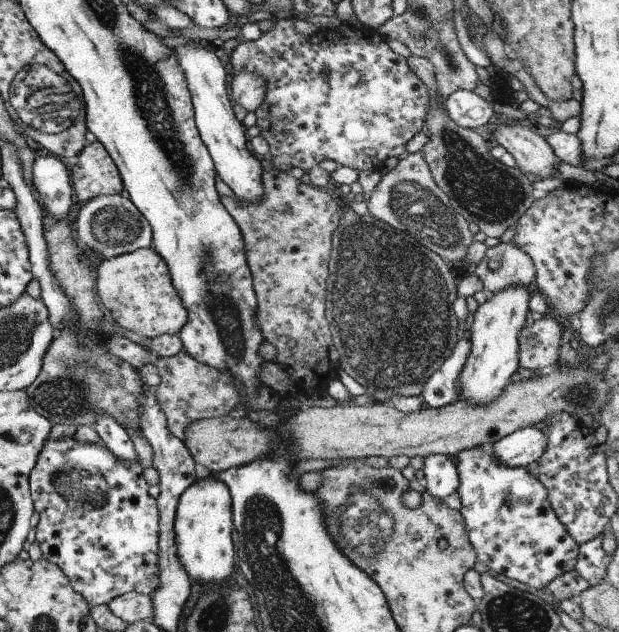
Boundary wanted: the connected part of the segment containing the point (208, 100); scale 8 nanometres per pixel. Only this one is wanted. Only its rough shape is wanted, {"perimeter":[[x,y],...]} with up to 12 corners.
{"perimeter":[[174,47],[195,125],[217,175],[240,200],[265,195],[263,169],[233,113],[228,65]]}

